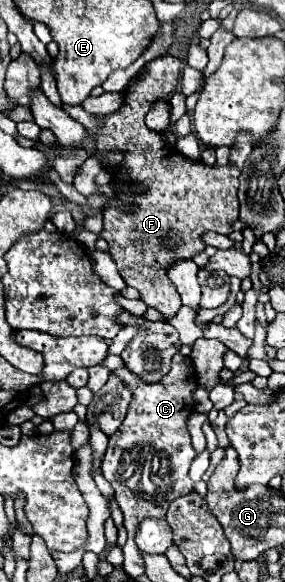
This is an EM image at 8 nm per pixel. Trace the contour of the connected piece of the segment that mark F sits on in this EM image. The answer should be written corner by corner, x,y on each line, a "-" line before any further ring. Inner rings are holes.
162,55
142,69
138,79
126,89
124,93
124,105
110,113
104,115
100,121
100,127
90,135
94,141
96,151
122,151
124,161
112,169
112,175
124,183
136,183
144,187
142,193
138,191
118,191
116,197
122,201
120,205
110,205
104,209
104,227
100,237
106,239
110,245
110,255
114,263
118,265
118,271
122,279
126,281
128,287
134,287
140,291
142,301
162,313
164,317
174,317
178,309
182,307
180,295
176,295
176,287
172,287
172,281
168,277
168,269
176,261
190,261
196,253
204,251
206,243
202,241
202,235
206,231
216,231
230,235
232,233
232,223
238,221
238,177
240,169
232,163
228,165
204,165
202,161
192,161
184,157
174,145
168,145
162,139
162,133
152,131
144,123
144,113
150,109
156,101
160,99
170,99
170,95
178,89
178,81
182,75
182,61
172,55
-
124,205
134,205
134,211
124,211

